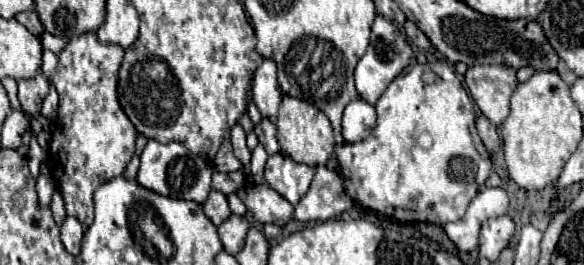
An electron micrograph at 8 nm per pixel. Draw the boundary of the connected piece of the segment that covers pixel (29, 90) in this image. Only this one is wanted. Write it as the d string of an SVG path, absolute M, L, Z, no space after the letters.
M39 71L33 79L19 79L17 87L19 87L17 97L19 97L23 111L29 113L31 117L35 117L41 111L41 103L49 93L49 81Z

